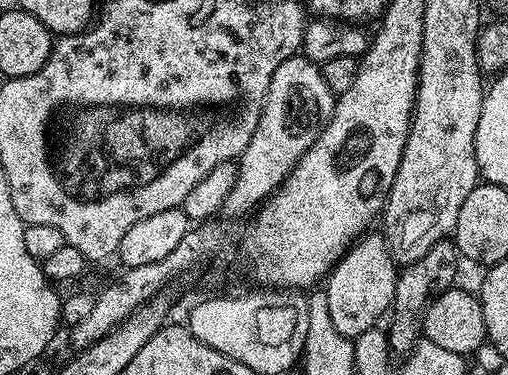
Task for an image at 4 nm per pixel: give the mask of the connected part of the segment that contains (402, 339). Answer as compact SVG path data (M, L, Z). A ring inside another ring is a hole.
M445 237L438 240L422 258L407 264L397 274L394 300L396 320L392 323L392 332L387 332L386 335L388 346L393 352L407 353L416 346L418 342L418 316L433 297L453 286L457 260L458 252L455 242L451 238Z

